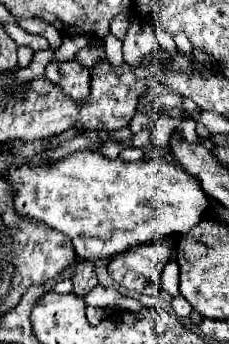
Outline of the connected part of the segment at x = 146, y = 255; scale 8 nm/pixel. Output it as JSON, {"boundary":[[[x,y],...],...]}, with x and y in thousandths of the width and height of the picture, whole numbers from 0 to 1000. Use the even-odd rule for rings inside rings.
{"boundary":[[[716,703],[629,709],[507,738],[472,762],[480,808],[585,849],[690,860],[707,843],[699,797],[742,762],[751,727]]]}

